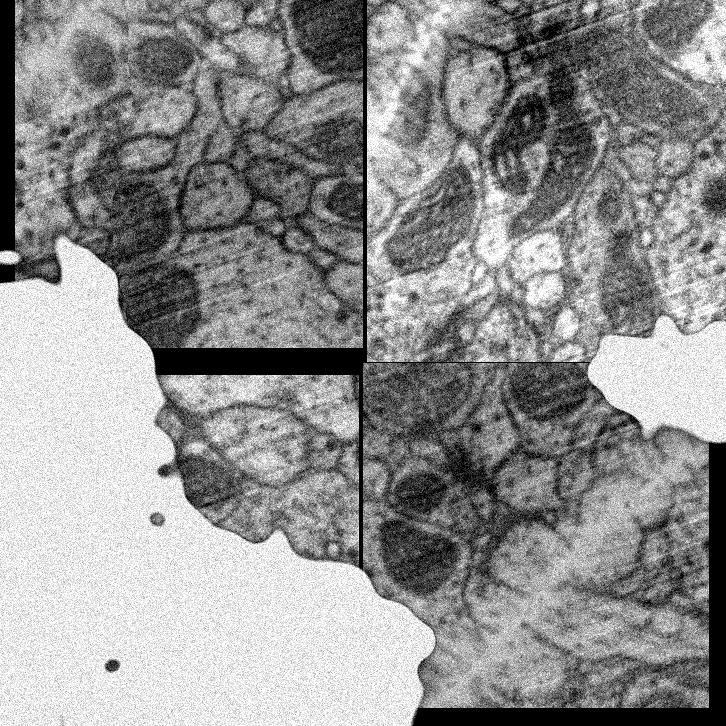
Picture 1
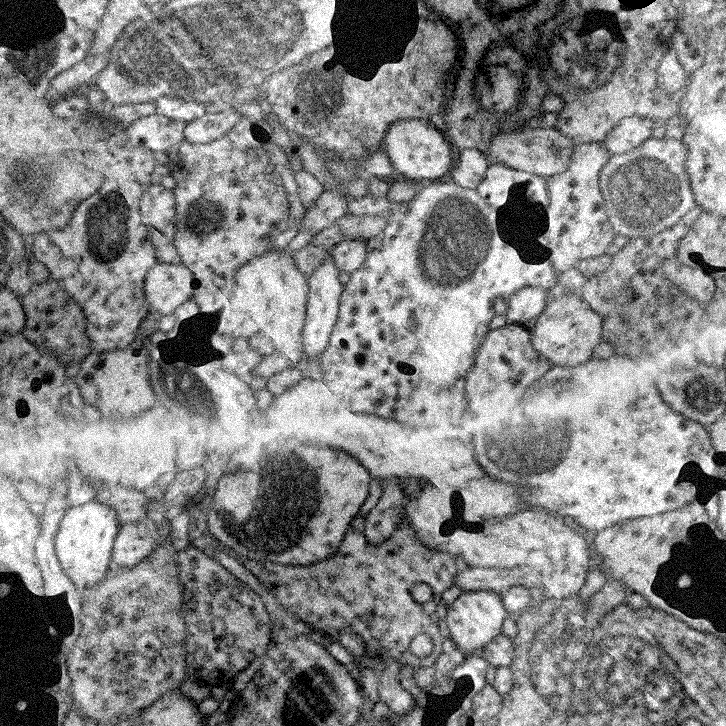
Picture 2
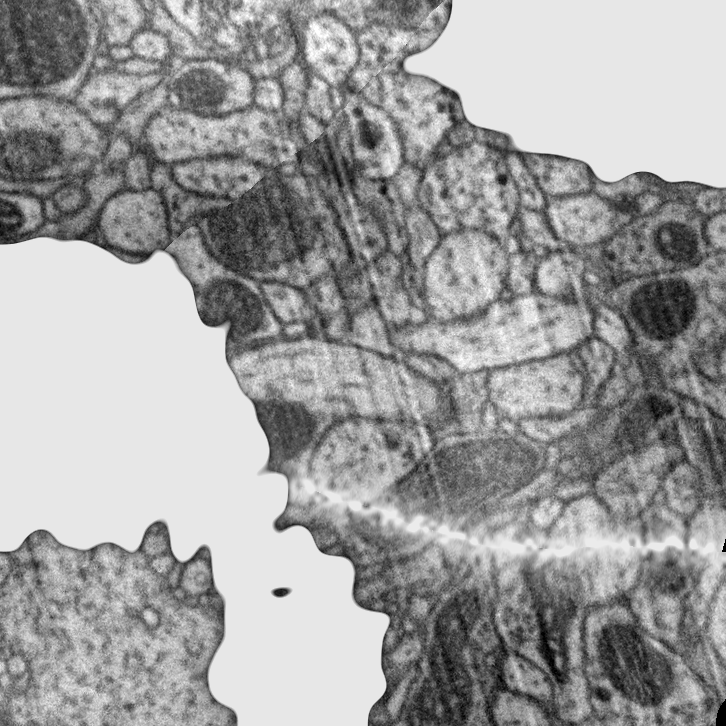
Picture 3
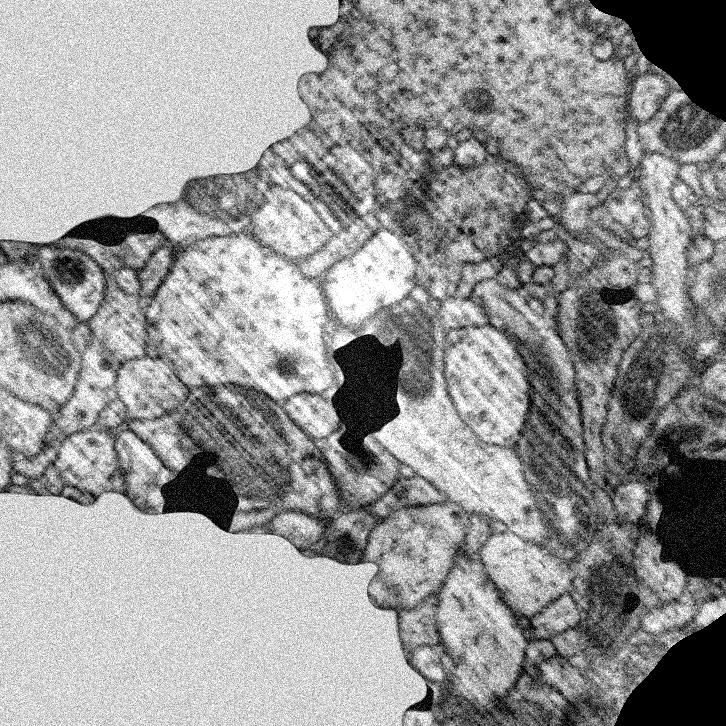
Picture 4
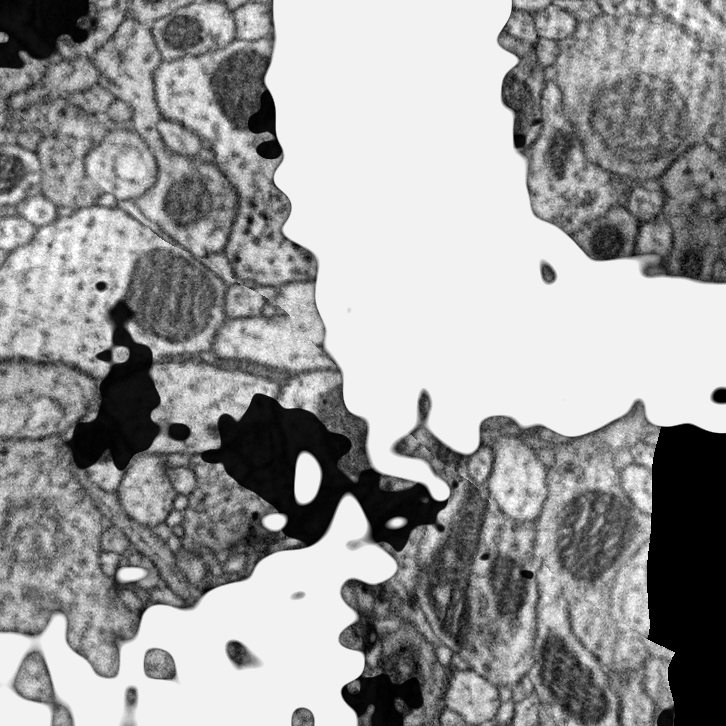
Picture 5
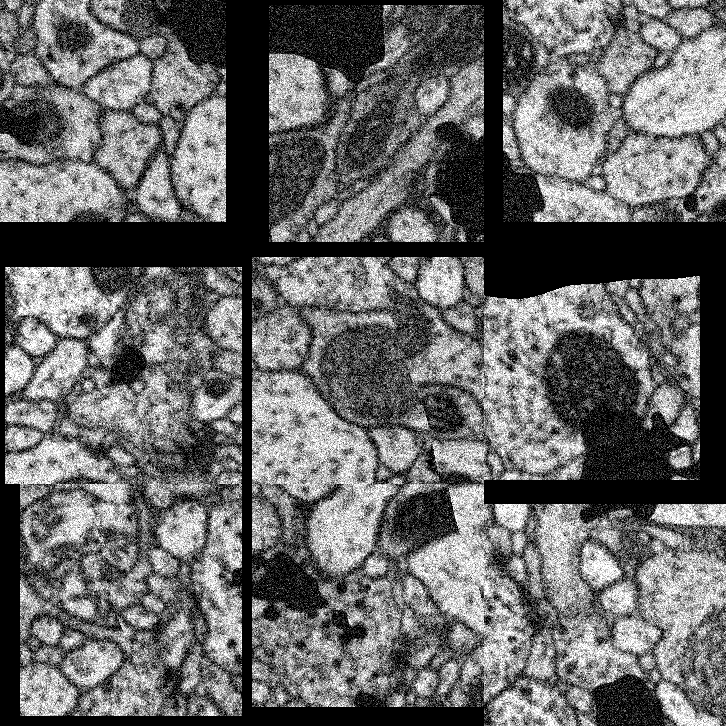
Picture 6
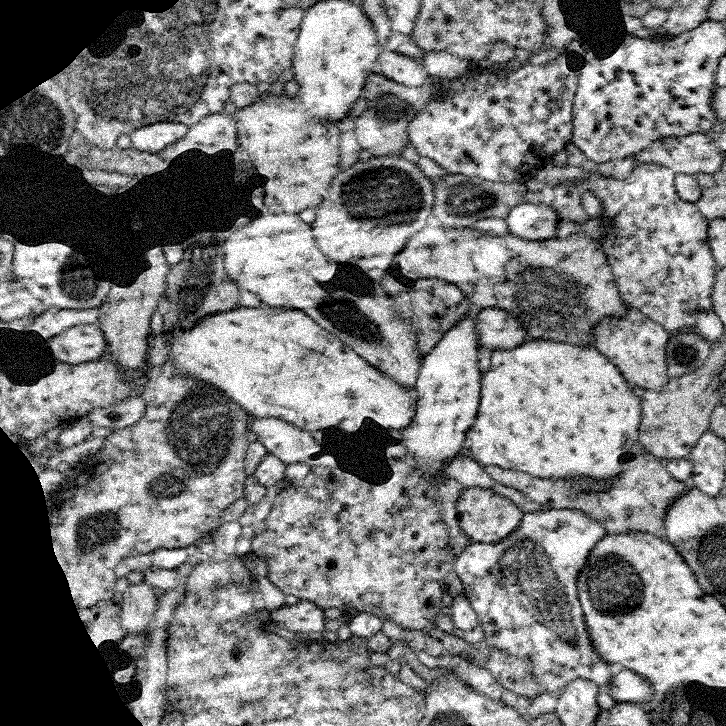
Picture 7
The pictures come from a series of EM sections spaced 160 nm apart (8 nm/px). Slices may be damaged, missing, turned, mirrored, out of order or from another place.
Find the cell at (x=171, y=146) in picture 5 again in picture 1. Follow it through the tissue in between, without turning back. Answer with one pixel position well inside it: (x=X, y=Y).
(x=150, y=153)

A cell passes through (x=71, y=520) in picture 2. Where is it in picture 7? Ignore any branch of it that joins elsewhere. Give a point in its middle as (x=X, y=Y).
(x=70, y=267)

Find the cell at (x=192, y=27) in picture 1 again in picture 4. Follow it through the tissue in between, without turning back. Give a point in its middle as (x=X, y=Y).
(x=22, y=425)

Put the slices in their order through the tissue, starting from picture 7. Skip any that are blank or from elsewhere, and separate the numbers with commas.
7, 6, 4, 3, 1, 5, 2

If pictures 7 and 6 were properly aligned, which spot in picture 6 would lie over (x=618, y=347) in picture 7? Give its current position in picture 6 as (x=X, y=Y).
(x=306, y=351)

